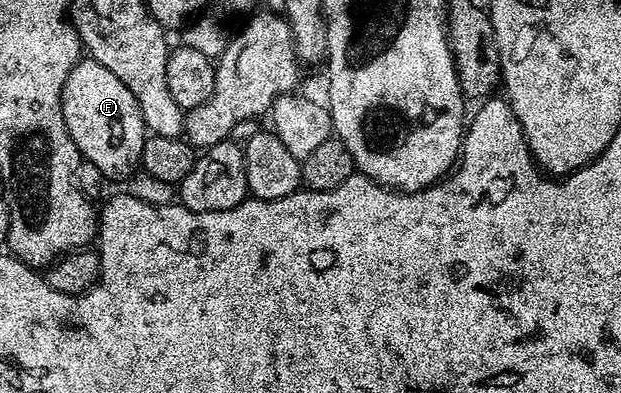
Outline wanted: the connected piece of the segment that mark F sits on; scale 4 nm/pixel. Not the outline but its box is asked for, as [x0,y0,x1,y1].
[63,57,145,181]

